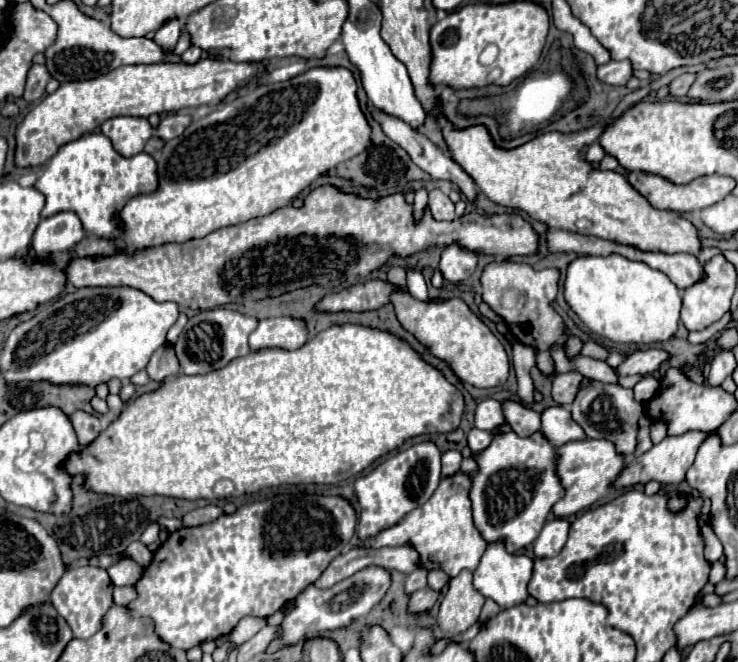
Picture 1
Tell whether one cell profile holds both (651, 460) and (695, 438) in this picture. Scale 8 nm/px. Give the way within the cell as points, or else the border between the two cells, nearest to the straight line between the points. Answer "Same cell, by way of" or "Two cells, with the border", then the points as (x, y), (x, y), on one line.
Same cell, by way of (665, 453)

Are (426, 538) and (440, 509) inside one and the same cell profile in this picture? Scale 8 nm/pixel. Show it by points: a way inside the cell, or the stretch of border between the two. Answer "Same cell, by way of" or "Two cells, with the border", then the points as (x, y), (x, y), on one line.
Same cell, by way of (447, 523)

